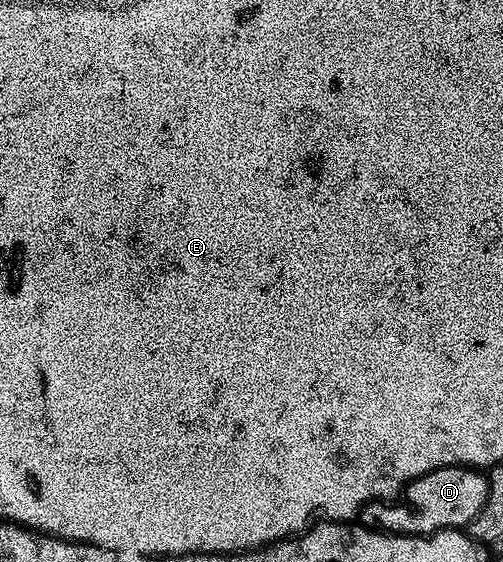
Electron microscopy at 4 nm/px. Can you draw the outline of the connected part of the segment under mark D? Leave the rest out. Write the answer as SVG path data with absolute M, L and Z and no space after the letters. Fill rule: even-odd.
M441 467L416 477L389 501L374 499L371 503L364 504L356 519L363 527L370 527L374 531L388 531L391 535L424 535L429 537L436 531L449 531L469 526L471 520L478 515L486 499L487 476L485 474L471 468Z

